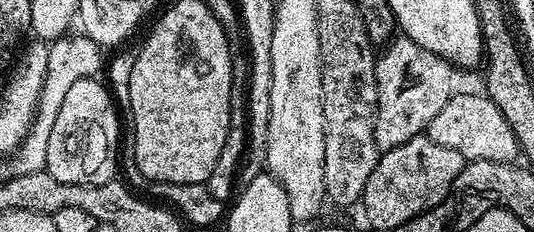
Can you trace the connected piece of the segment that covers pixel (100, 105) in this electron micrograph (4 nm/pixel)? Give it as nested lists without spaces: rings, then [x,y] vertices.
[[[100,78],[79,79],[71,86],[59,108],[47,140],[44,170],[59,181],[79,185],[103,185],[117,171],[119,116],[112,94]]]

